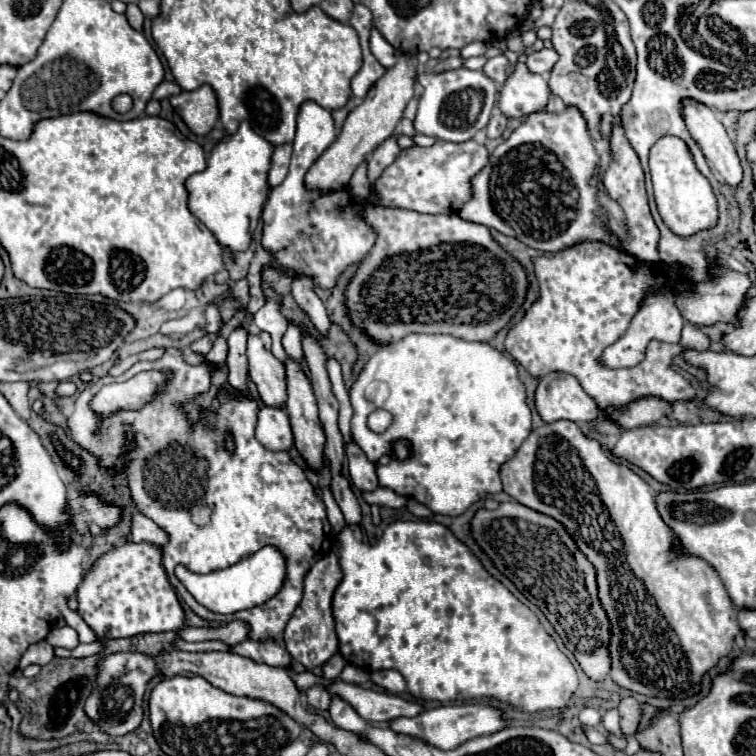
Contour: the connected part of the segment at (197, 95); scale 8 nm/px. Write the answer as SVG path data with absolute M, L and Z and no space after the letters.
M200 86L194 92L180 92L170 98L170 104L194 134L204 136L218 122L218 100L210 86Z

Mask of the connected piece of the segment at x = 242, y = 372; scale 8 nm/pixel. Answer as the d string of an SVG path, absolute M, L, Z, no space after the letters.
M238 328L228 336L228 356L226 356L226 366L228 366L228 384L240 392L248 394L248 384L246 384L246 374L248 374L248 356L246 356L246 330Z

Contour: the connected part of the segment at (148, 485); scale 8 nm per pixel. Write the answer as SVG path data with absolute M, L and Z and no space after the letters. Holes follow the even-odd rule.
M178 350L166 352L166 356L156 362L138 364L150 364L150 368L168 368L174 370L176 376L160 394L160 398L156 398L150 406L144 406L136 412L122 412L106 420L106 430L98 432L98 438L94 438L94 426L98 426L98 422L92 420L94 414L90 414L88 408L90 394L96 394L108 382L126 380L128 376L132 376L134 368L122 374L122 378L104 376L88 384L78 394L74 414L68 418L68 428L74 442L94 454L100 468L108 466L108 470L112 472L126 472L128 488L136 508L168 534L168 542L160 546L160 550L170 584L202 620L242 620L250 628L248 640L280 642L284 626L302 600L306 572L314 566L314 562L318 562L332 550L334 532L326 518L322 498L316 496L314 486L308 482L304 470L296 462L292 462L288 452L266 450L256 440L254 428L260 406L254 398L240 396L232 390L220 390L218 410L204 410L202 418L196 424L188 422L186 414L182 412L182 404L210 390L214 372L212 364L202 362L190 366L182 360L182 352ZM228 432L232 432L234 436L232 454L224 446ZM266 544L276 546L286 556L286 584L274 598L264 602L262 606L238 614L222 616L208 612L202 604L190 598L188 590L174 574L174 568L178 564L186 566L192 572L222 570L232 566L234 562L240 562L242 558L248 558Z

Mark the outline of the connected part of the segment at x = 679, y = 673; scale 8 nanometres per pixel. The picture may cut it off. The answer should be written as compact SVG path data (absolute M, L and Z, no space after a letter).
M556 420L530 432L518 454L502 466L504 492L516 502L562 522L580 550L598 570L598 592L612 622L610 678L620 686L644 696L684 700L700 692L702 676L728 656L740 632L736 610L718 574L702 558L678 556L670 548L674 534L662 522L650 486L626 464L612 460L598 440L582 434L576 422Z

